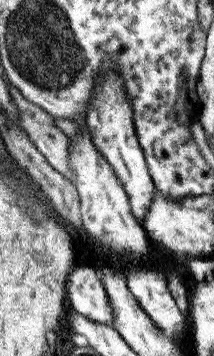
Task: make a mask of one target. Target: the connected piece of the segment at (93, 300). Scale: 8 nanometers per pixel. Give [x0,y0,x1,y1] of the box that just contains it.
[68,263,114,327]

